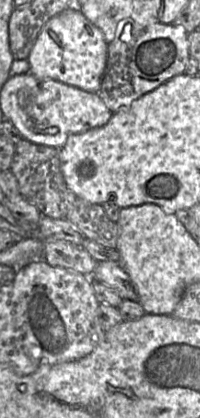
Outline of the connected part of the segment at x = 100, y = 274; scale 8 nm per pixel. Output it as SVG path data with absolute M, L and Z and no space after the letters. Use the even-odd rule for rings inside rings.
M99 261L90 276L95 281L99 281L114 289L122 299L138 300L138 295L129 275L119 263Z

